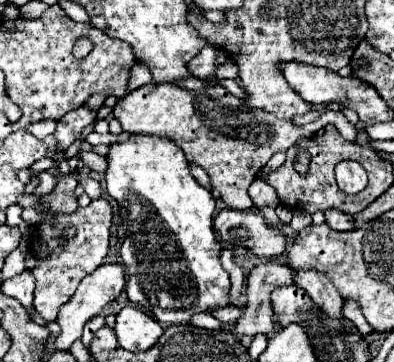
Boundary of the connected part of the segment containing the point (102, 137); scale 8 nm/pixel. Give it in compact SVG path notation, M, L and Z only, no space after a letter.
M92 132L88 138L86 138L86 142L90 142L92 146L94 144L112 144L112 142L122 142L122 140L128 140L128 132L124 132L124 134L120 134L120 136L114 136L114 134L98 134L98 132Z

